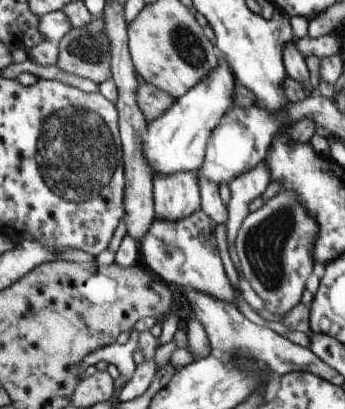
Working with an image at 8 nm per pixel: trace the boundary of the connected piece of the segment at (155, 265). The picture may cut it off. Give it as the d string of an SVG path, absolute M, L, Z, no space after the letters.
M200 208L174 222L166 222L153 216L148 229L138 241L138 249L146 269L153 274L155 273L160 281L164 281L166 284L172 282L174 285L182 285L184 288L188 287L210 294L216 299L233 303L237 307L234 303L232 287L230 287L230 283L224 274L224 269L218 256L216 239L214 238L214 227L216 225L217 223L213 222Z

